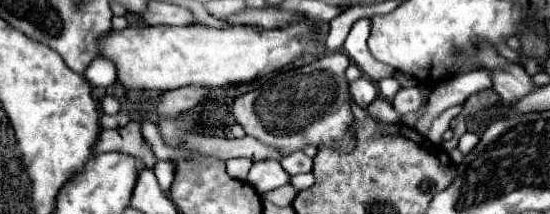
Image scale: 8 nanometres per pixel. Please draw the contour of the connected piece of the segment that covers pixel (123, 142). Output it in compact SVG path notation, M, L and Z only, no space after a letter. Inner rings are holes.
M131 121L125 127L119 127L119 129L103 129L99 133L95 149L97 149L97 153L107 153L107 151L129 153L135 159L139 159L145 167L155 165L155 157L149 151L147 143L143 141L137 121Z

